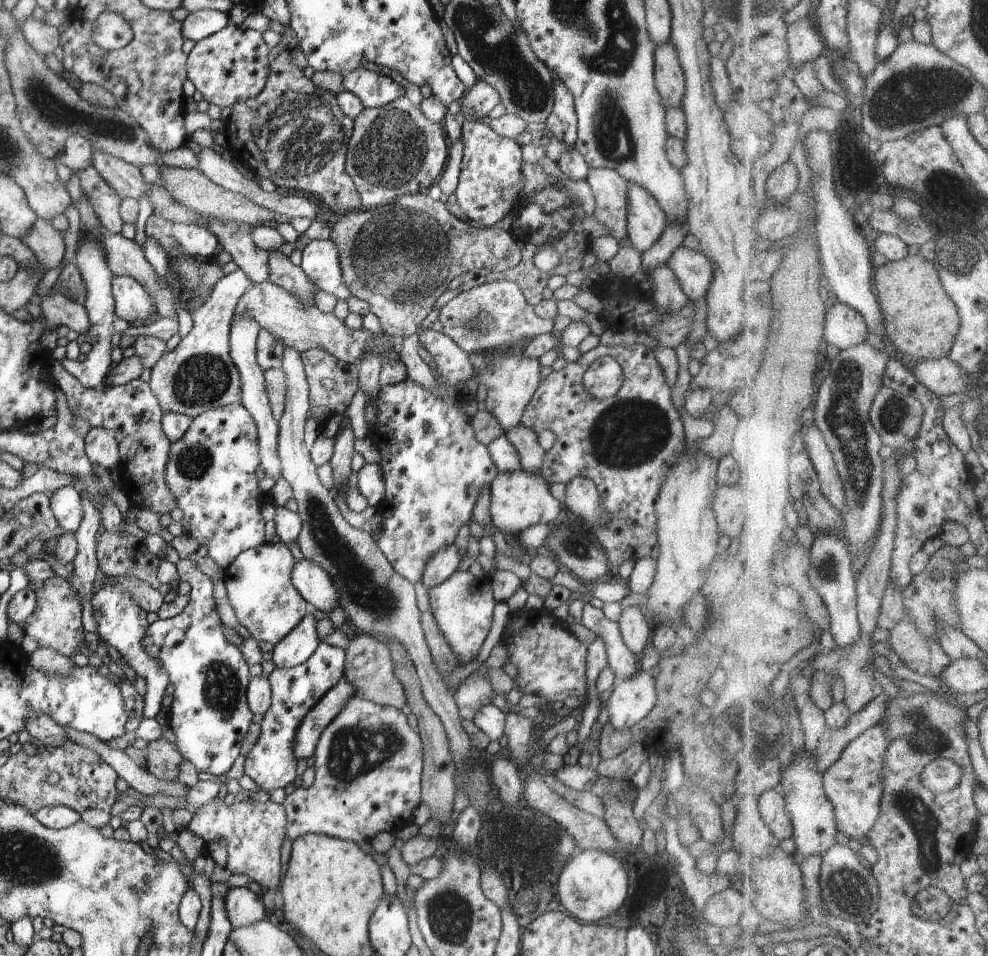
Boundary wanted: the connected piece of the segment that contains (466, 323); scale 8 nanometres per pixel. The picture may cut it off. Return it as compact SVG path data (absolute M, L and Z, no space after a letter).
M509 280L485 283L458 294L440 309L442 333L459 345L468 355L483 351L514 348L524 338L538 337L554 332L555 319L539 318L534 306L528 304L518 284Z

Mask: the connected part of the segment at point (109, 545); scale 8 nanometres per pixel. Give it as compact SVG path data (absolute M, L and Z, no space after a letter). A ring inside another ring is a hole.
M100 530L97 536L97 558L102 566L100 574L107 579L127 575L146 582L154 589L161 586L157 569L162 560L151 554L143 541L129 533Z

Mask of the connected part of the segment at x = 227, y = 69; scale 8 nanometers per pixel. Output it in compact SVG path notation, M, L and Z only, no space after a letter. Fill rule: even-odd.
M230 23L223 30L200 40L192 48L190 54L187 55L188 79L209 104L216 104L221 108L232 107L235 103L249 100L263 92L269 76L268 54L270 52L271 48L264 42L263 34L242 25L236 26Z

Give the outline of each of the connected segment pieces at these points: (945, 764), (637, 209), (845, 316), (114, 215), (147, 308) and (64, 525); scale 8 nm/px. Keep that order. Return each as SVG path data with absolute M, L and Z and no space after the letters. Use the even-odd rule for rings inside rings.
M942 758L928 766L923 775L923 782L936 795L944 795L958 789L964 776L965 771L962 765L953 759Z
M629 182L627 238L632 247L641 254L651 250L663 236L667 226L667 217L649 194L638 184Z
M839 301L828 310L826 340L840 350L862 345L870 333L867 318L856 308Z
M92 166L79 171L76 176L101 226L108 231L121 233L124 223L120 215L123 202L120 196Z
M114 275L111 288L115 301L115 317L124 319L129 324L135 320L158 320L158 314L154 315L155 305L140 282L128 276Z
M69 485L51 494L50 507L58 525L66 533L76 533L83 520L82 495Z

